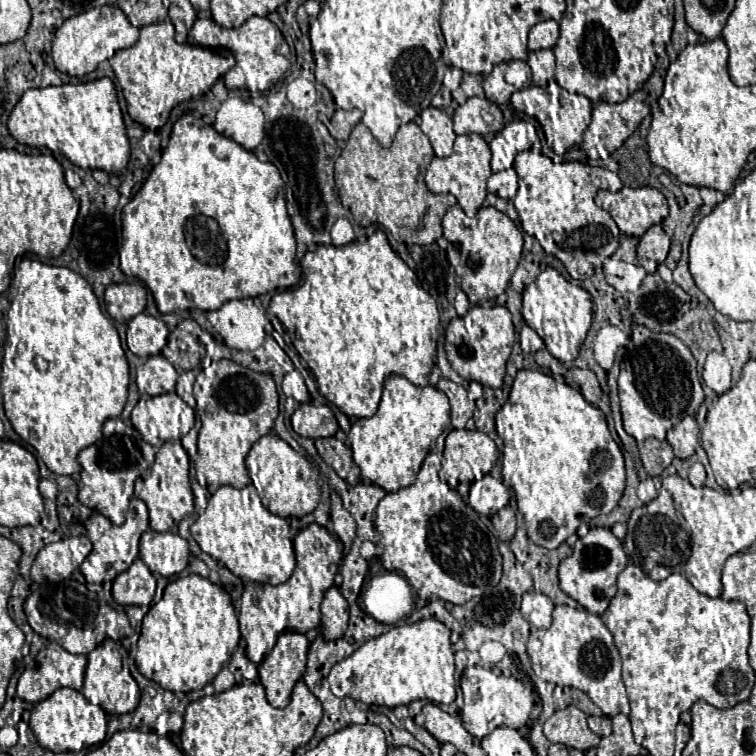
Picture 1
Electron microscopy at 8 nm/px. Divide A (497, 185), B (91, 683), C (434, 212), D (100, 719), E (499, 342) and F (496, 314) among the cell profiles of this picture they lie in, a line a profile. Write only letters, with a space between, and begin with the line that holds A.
A
B
C
D
E F

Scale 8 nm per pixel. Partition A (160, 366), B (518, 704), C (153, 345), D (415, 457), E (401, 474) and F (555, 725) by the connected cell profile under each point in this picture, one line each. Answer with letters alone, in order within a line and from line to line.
A
B
C
D E
F

